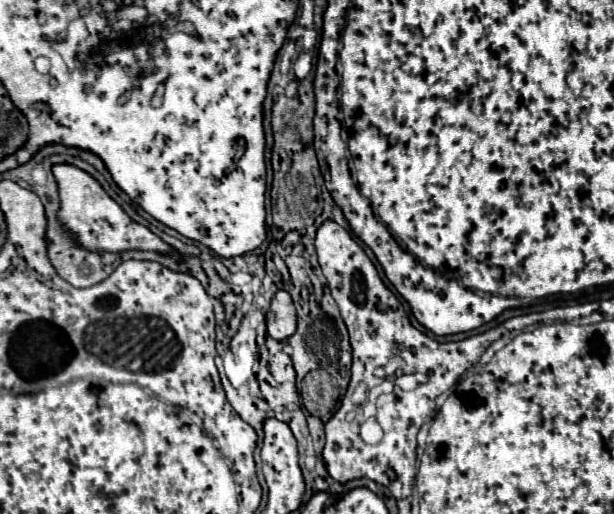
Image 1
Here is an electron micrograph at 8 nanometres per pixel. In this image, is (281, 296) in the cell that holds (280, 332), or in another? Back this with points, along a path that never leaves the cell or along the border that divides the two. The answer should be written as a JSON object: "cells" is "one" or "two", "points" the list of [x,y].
{"cells":"one","points":[[286,315]]}

